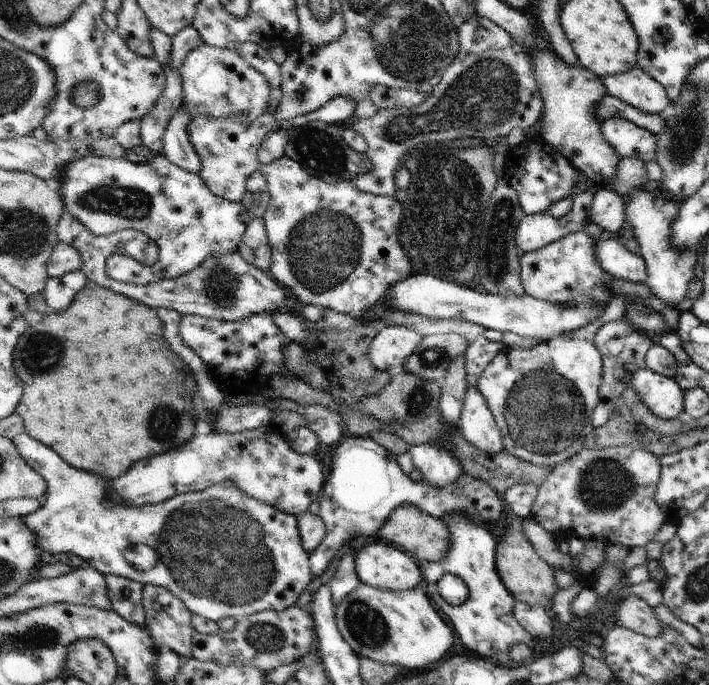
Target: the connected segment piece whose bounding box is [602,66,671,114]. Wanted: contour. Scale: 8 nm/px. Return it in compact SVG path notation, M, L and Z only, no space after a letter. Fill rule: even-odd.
M638 66L626 73L602 78L607 95L630 104L644 114L660 114L670 103L664 88Z

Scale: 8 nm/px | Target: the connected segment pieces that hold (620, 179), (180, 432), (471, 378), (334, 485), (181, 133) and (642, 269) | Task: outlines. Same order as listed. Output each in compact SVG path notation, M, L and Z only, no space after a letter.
M634 158L621 159L616 166L616 176L612 178L608 188L618 195L628 196L632 190L646 186L649 180L644 164L642 160Z
M88 282L84 286L84 290L80 290L76 294L72 306L68 306L60 314L48 314L42 322L29 327L22 334L20 340L18 340L13 355L13 366L14 370L16 370L16 376L20 376L20 380L24 382L24 394L22 394L16 406L15 413L22 416L26 434L32 436L32 438L38 438L42 444L50 446L56 454L60 454L74 468L98 472L109 482L115 480L118 476L122 476L136 460L146 460L150 456L164 454L168 450L178 448L178 446L186 446L186 442L190 444L192 438L197 435L197 423L192 406L194 406L194 396L199 392L198 384L196 384L194 376L186 370L186 366L182 364L178 354L175 354L174 350L168 348L169 345L166 344L164 334L162 334L162 328L164 328L162 324L162 320L150 306L145 306L142 302L136 302L132 298L121 296L112 292L112 290L98 286L94 282Z
M480 334L476 340L469 344L464 354L466 366L466 379L469 386L477 386L482 372L494 360L494 356L504 349L502 342L492 342Z
M345 437L336 448L332 458L332 470L321 488L319 496L319 516L325 525L325 536L322 543L309 554L310 572L318 578L328 569L331 560L343 546L345 540L356 536L377 536L388 516L404 504L414 504L419 510L438 519L450 512L466 512L470 520L482 524L496 524L504 534L508 530L502 516L502 498L494 488L482 480L476 480L468 474L462 474L450 486L436 488L426 482L413 482L400 469L397 458L388 450L379 446L372 438Z
M181 107L166 128L162 155L182 170L196 175L200 173L202 164L200 156L189 142L188 126L191 123L192 118L190 118L188 110Z
M620 238L596 239L594 258L598 258L600 268L612 278L622 278L632 282L646 282L647 267L642 256L628 250Z

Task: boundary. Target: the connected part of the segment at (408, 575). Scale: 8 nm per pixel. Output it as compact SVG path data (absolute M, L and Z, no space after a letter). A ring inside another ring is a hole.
M383 540L355 552L354 568L358 580L372 587L392 591L424 588L422 572L411 555Z

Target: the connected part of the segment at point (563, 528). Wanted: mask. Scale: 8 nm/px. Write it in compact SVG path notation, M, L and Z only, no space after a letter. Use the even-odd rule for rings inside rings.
M627 445L609 448L583 448L575 456L552 467L546 480L537 488L530 518L548 533L573 534L580 539L597 539L611 544L624 544L631 550L645 547L667 522L656 504L655 491L661 466L654 454Z

